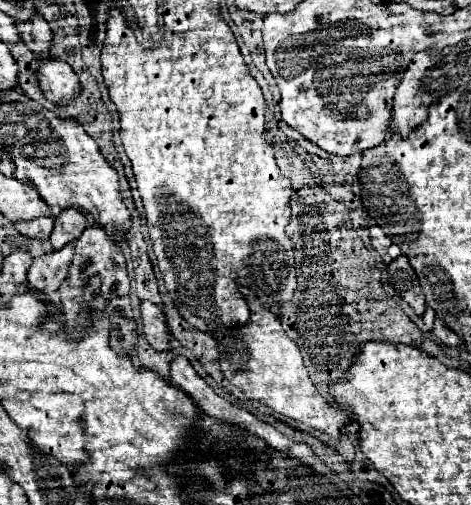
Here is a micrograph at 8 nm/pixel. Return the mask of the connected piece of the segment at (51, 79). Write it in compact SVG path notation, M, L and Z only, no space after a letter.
M45 58L39 62L39 86L47 100L57 106L71 104L81 94L79 76L71 70L71 66L57 58Z

